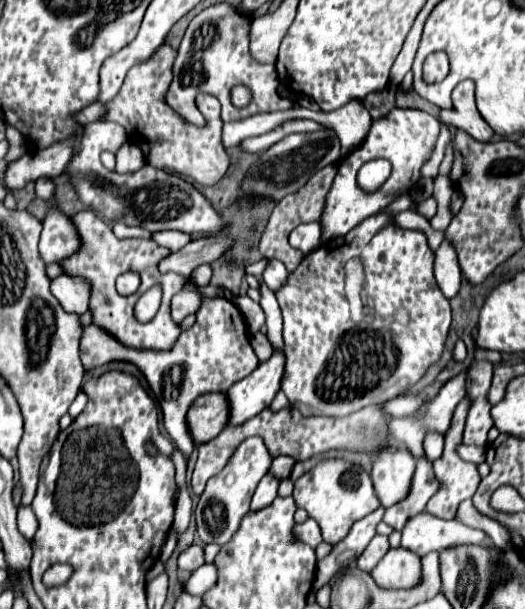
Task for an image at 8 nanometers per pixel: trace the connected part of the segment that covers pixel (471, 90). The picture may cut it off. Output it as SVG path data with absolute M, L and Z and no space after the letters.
M472 80L460 82L453 90L453 110L441 110L441 120L465 130L479 142L489 142L493 138L491 126L479 116L475 103L475 84Z

